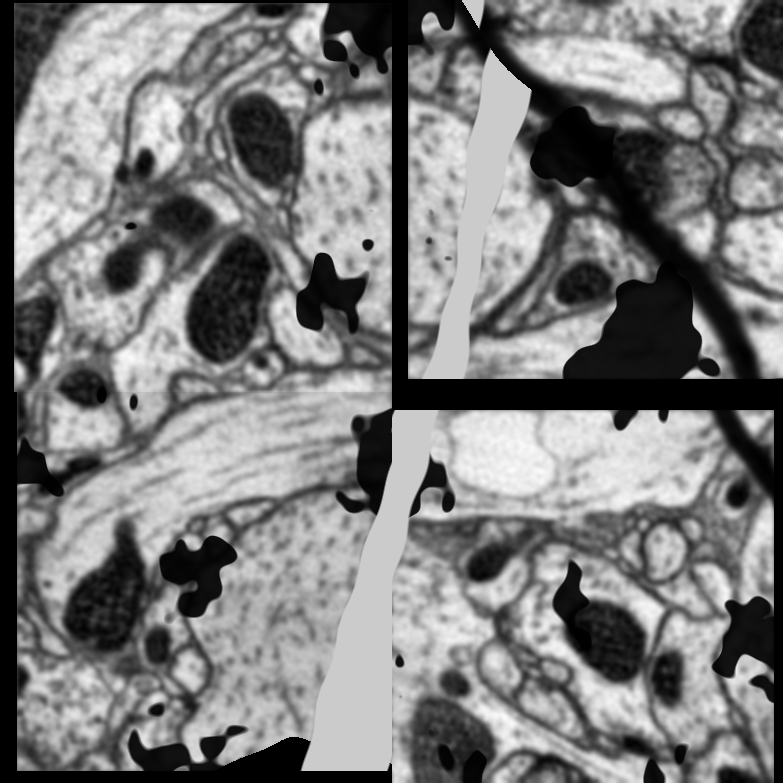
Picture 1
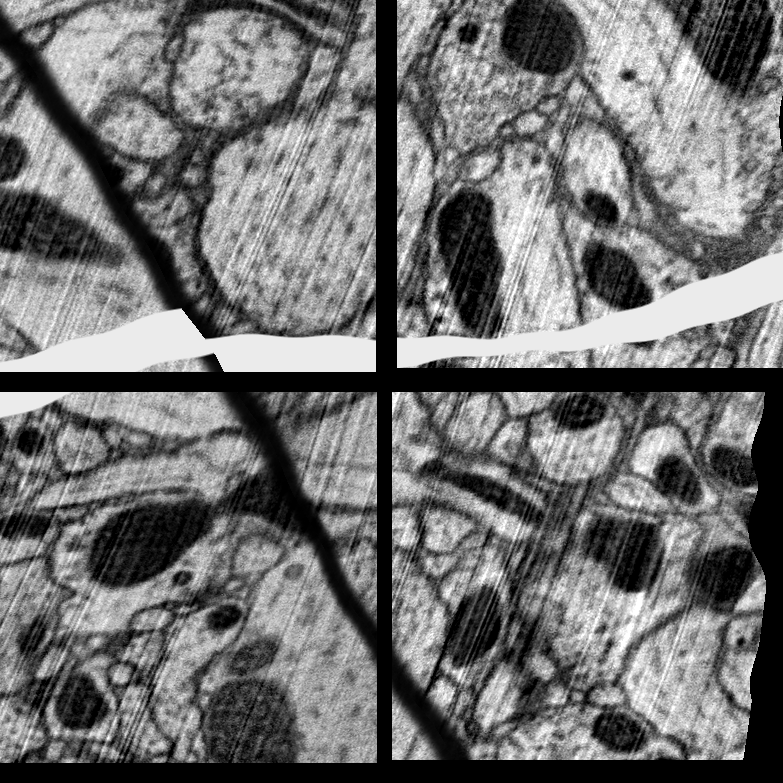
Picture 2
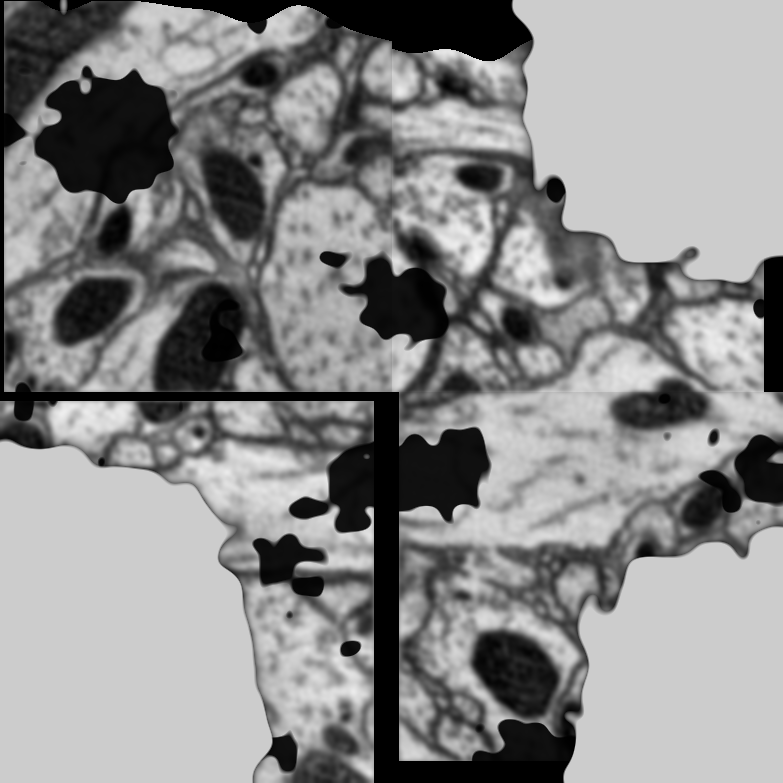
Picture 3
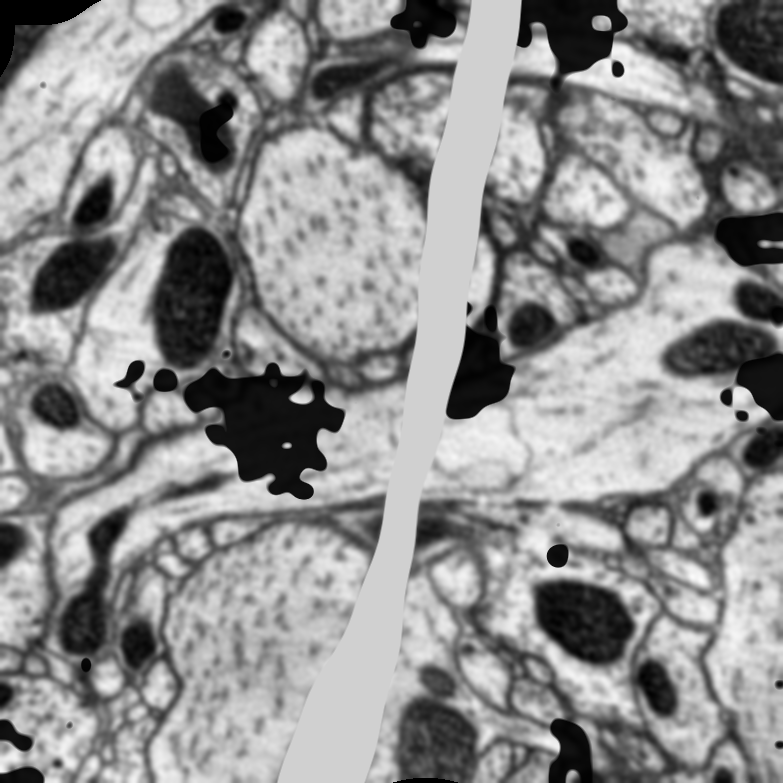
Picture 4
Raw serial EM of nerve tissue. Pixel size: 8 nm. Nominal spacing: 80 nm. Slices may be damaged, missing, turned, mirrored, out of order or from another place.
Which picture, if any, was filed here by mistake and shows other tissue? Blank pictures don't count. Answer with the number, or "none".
none

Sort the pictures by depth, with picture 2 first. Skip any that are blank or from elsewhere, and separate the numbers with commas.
2, 4, 3, 1

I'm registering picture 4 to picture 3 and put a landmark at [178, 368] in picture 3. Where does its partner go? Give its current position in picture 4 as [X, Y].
[170, 319]

